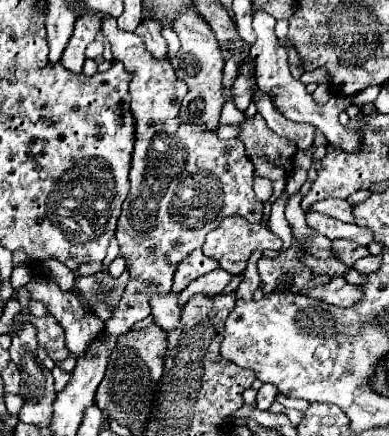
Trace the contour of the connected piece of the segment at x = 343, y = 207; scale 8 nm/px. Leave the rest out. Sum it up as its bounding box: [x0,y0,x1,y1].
[309,198,353,222]

